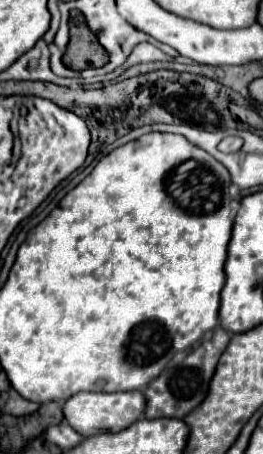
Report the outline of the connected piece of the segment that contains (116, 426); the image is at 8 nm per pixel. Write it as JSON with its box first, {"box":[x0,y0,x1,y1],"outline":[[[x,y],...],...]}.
{"box":[64,392,144,436],"outline":[[[78,392],[64,404],[66,422],[82,436],[94,436],[100,432],[118,432],[132,422],[136,422],[144,412],[144,394],[142,392]]]}

